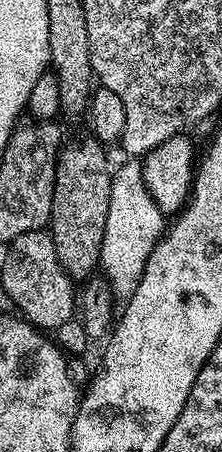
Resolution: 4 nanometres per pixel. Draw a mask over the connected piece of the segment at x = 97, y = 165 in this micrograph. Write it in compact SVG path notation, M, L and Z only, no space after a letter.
M87 136L75 142L67 141L58 151L52 216L48 229L64 272L68 272L68 276L75 280L89 279L99 269L102 260L104 224L108 224L108 200L112 196L114 183L106 150L107 147L97 138Z

